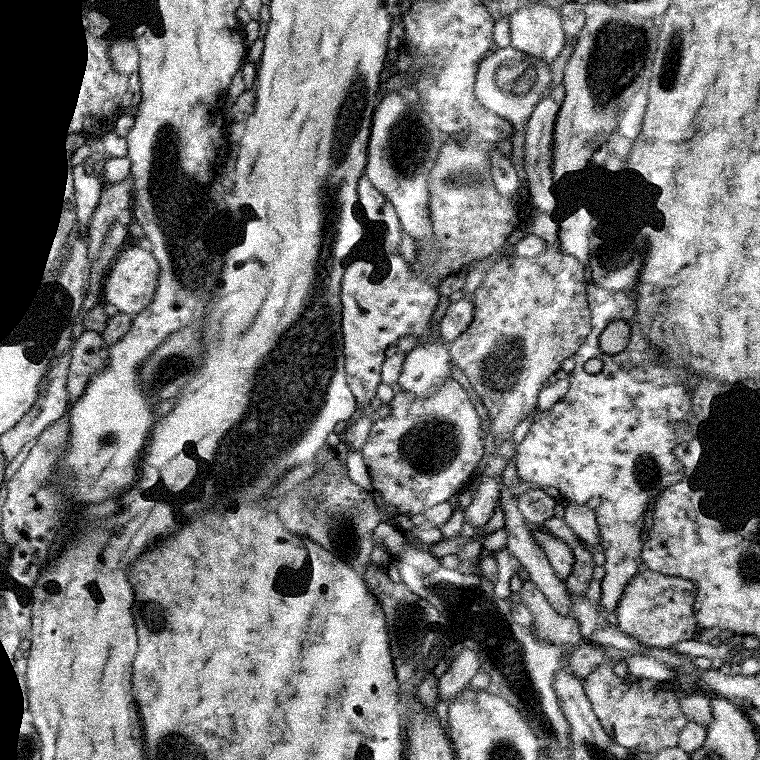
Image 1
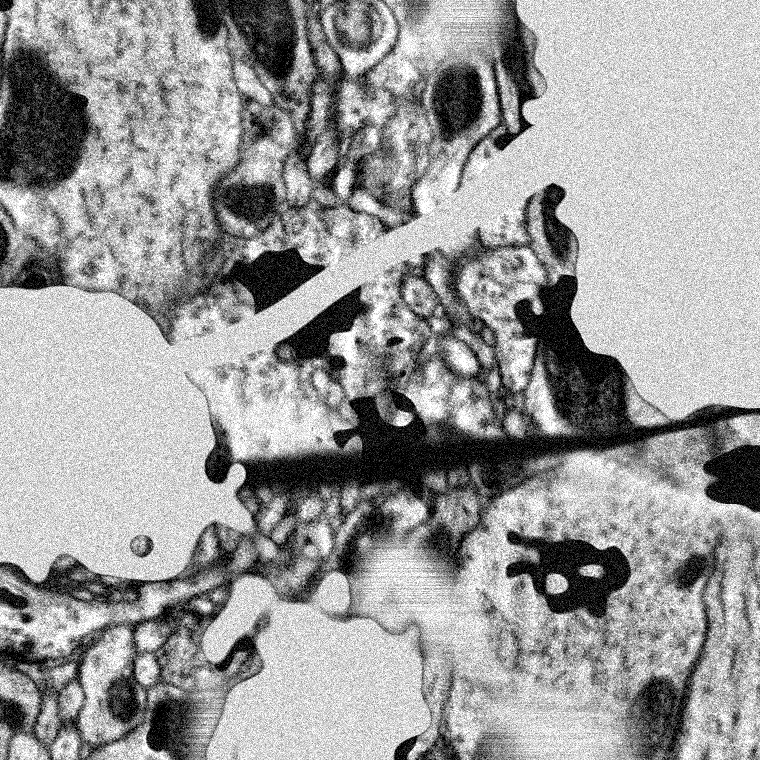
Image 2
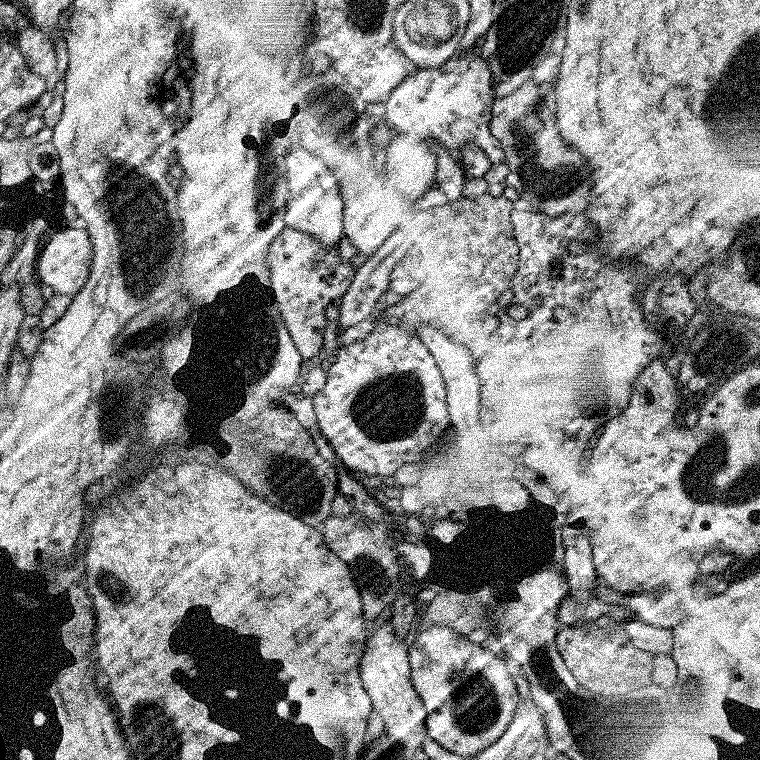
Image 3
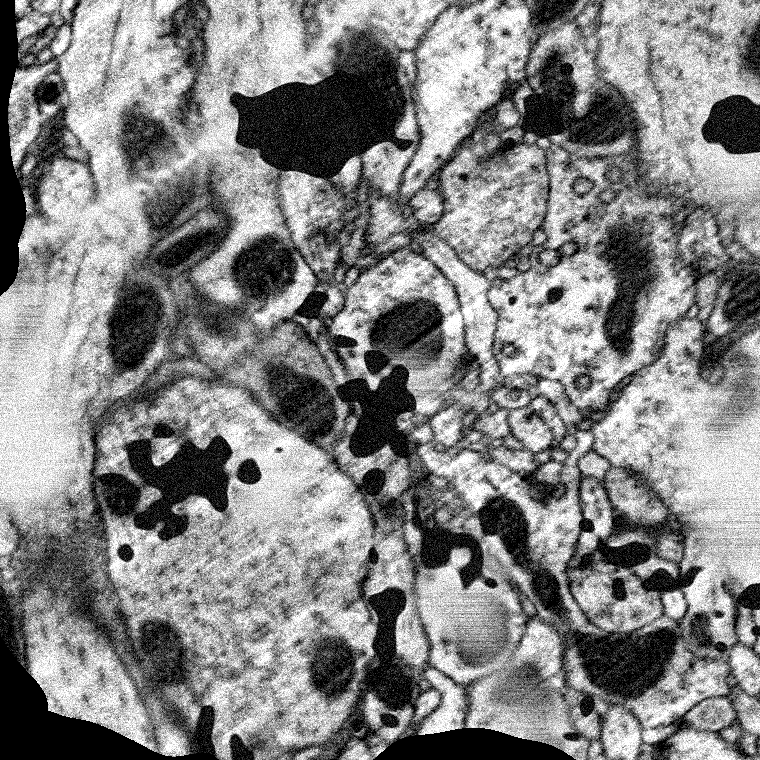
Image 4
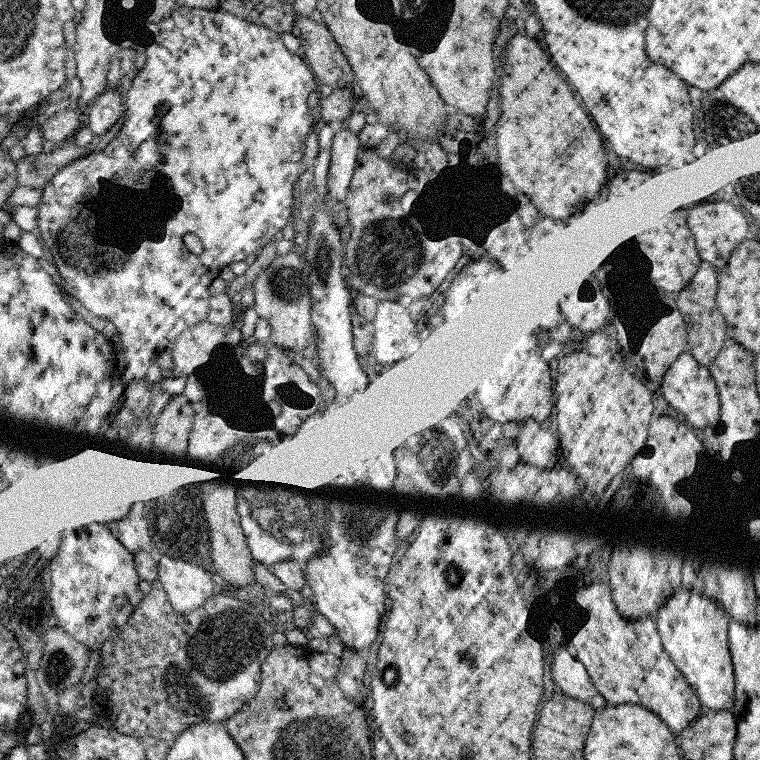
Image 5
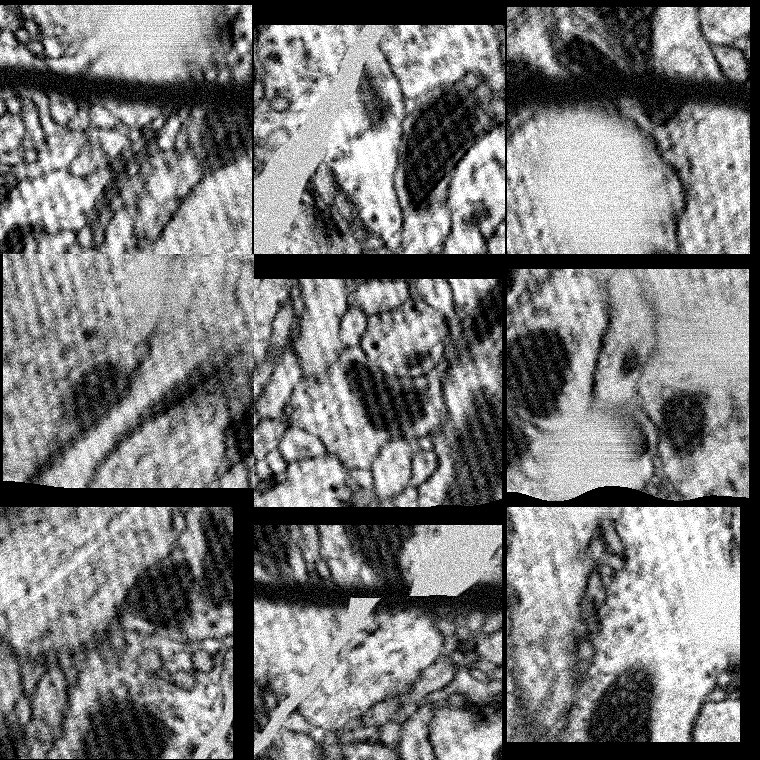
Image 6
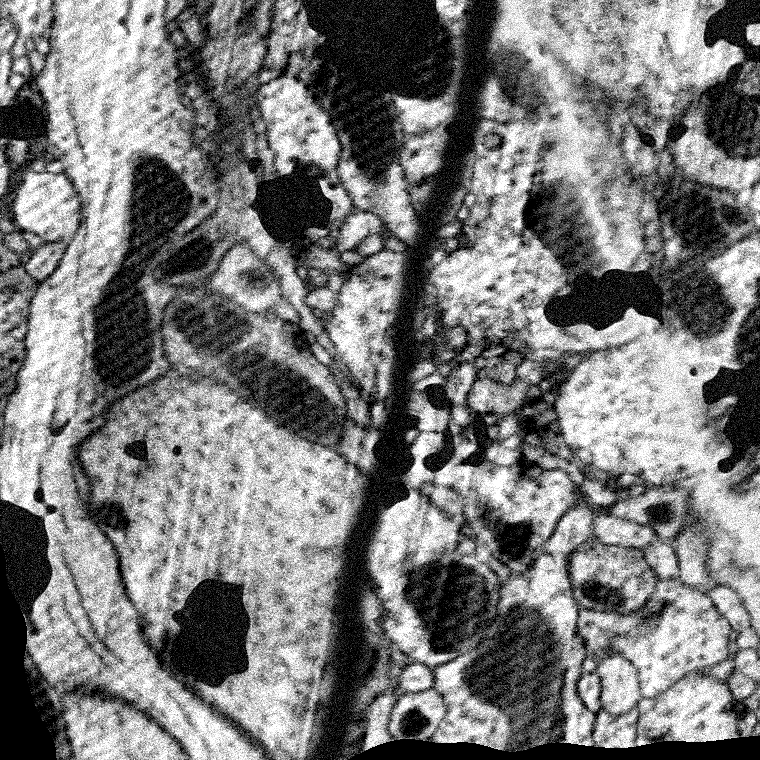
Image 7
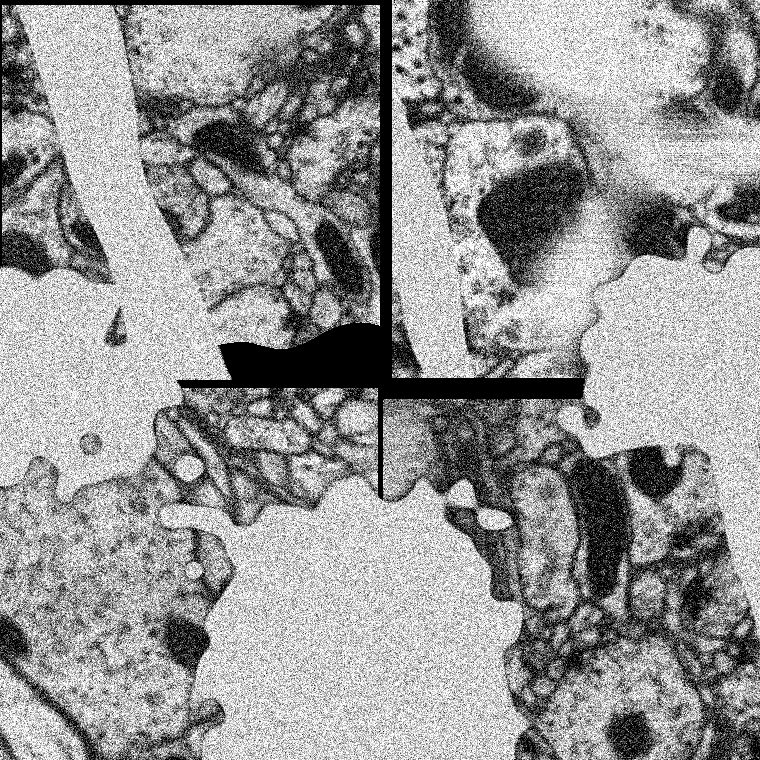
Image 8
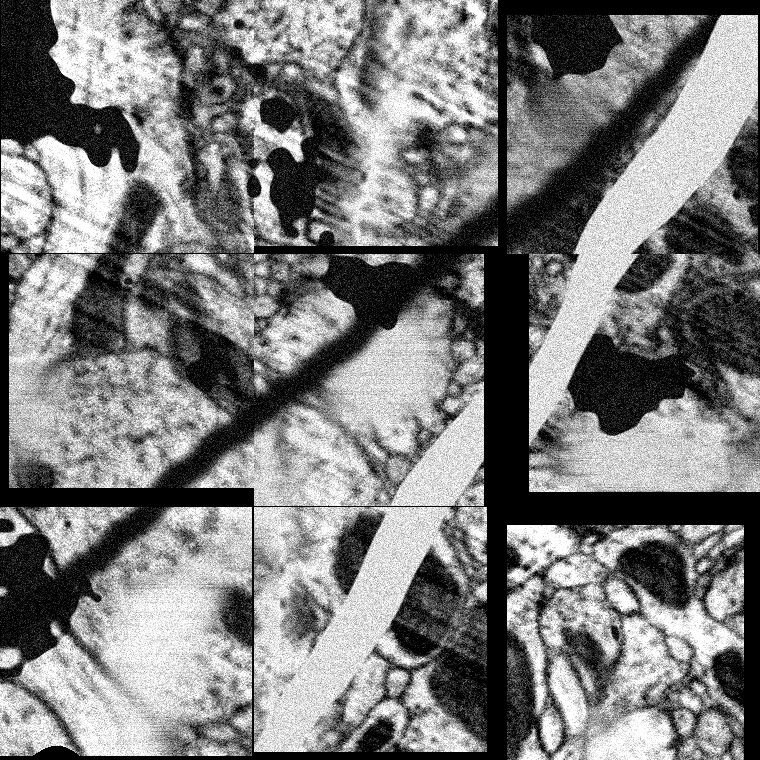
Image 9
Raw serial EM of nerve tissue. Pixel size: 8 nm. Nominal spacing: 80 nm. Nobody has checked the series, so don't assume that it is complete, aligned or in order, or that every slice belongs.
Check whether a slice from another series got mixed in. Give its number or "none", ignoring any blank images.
5

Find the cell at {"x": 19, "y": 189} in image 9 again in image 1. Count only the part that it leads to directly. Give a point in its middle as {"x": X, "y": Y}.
{"x": 131, "y": 282}

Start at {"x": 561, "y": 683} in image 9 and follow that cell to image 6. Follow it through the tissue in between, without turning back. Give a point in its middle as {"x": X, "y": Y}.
{"x": 391, "y": 470}

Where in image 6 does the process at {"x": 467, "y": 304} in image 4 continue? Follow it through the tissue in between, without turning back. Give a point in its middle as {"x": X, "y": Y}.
{"x": 443, "y": 121}

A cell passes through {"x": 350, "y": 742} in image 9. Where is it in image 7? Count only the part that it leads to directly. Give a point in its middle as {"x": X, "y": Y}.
{"x": 419, "y": 712}

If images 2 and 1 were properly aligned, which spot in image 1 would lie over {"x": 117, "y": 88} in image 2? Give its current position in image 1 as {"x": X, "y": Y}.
{"x": 751, "y": 153}

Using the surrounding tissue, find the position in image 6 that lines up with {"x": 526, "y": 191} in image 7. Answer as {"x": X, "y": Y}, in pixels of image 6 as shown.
{"x": 172, "y": 712}

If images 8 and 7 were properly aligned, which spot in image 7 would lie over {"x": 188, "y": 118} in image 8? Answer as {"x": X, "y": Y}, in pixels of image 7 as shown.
{"x": 636, "y": 496}

